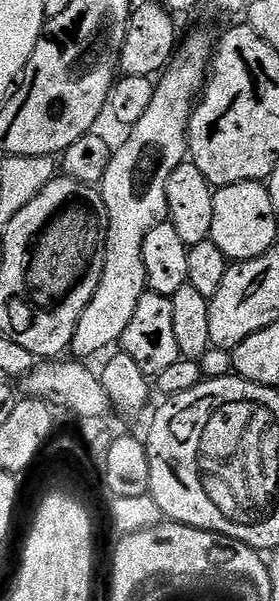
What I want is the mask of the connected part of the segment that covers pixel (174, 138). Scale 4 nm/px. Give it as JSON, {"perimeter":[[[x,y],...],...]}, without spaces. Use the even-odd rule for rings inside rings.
{"perimeter":[[[193,34],[178,45],[173,61],[156,79],[155,96],[147,113],[128,131],[125,143],[113,150],[111,164],[99,183],[101,199],[107,208],[109,231],[105,241],[105,263],[99,288],[91,304],[79,316],[71,347],[78,359],[89,360],[100,350],[108,351],[121,341],[124,330],[146,292],[143,268],[143,240],[147,232],[169,217],[167,179],[171,172],[186,161],[189,152],[189,118],[204,91],[211,69],[214,39],[205,34]]]}

